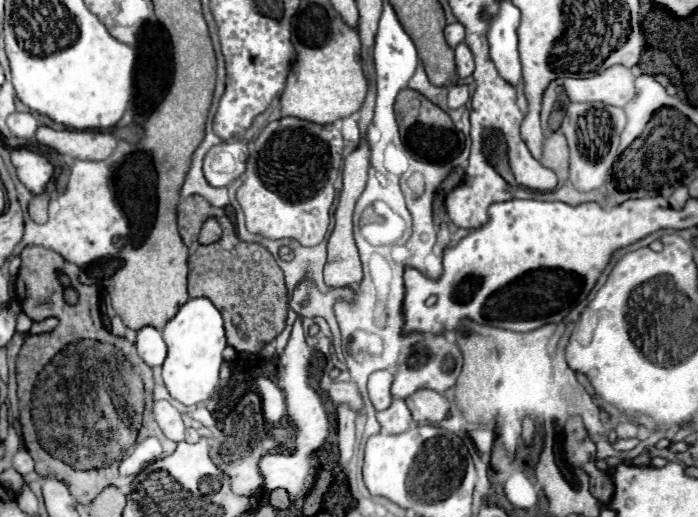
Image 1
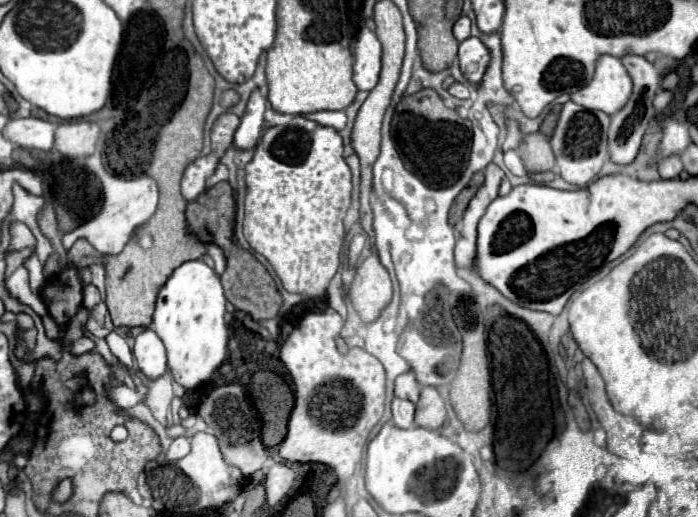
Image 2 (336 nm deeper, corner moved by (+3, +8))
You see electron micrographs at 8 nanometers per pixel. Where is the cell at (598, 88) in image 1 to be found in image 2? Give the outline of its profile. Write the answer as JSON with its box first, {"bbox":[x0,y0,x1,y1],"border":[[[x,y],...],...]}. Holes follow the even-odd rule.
{"bbox":[571,54,631,116],"border":[[[603,54],[597,60],[593,80],[579,92],[571,94],[571,100],[583,108],[589,108],[589,112],[601,110],[613,116],[627,104],[631,88],[631,76],[621,60],[617,56]]]}

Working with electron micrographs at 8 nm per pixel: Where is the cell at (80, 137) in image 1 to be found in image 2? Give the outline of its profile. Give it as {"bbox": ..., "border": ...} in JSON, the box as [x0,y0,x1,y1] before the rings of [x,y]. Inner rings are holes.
{"bbox":[55,120,99,158],"border":[[[89,120],[61,122],[55,132],[55,148],[67,158],[91,156],[99,138],[99,126]]]}

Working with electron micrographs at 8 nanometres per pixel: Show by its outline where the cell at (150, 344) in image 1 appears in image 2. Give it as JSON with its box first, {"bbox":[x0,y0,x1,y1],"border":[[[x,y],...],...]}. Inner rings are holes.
{"bbox":[133,330,167,380],"border":[[[143,330],[135,338],[133,358],[139,366],[139,370],[145,374],[147,380],[155,380],[167,372],[167,358],[165,358],[165,346],[161,338],[153,330]]]}

